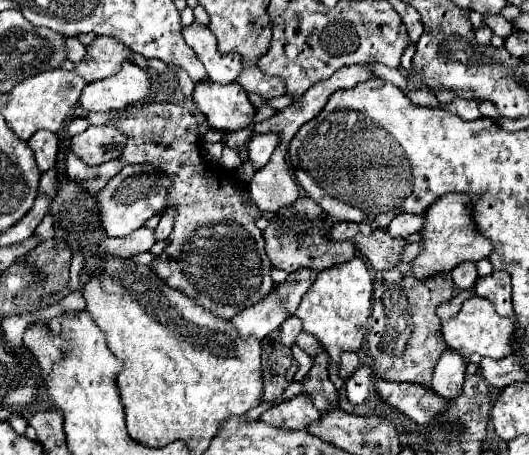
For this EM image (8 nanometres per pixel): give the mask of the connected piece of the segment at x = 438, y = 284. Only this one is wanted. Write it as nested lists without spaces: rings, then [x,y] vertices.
[[[419,242],[407,244],[405,250],[401,252],[401,262],[393,270],[383,270],[383,272],[375,274],[373,312],[371,312],[371,320],[369,320],[367,342],[369,342],[369,354],[375,362],[373,372],[379,378],[396,382],[415,382],[431,388],[432,373],[437,364],[437,358],[441,352],[449,350],[447,342],[441,338],[441,320],[435,314],[435,310],[439,304],[453,298],[455,286],[453,286],[453,280],[449,274],[437,274],[437,276],[429,278],[427,282],[419,282],[411,270],[411,260],[417,256],[419,250],[421,250]]]

